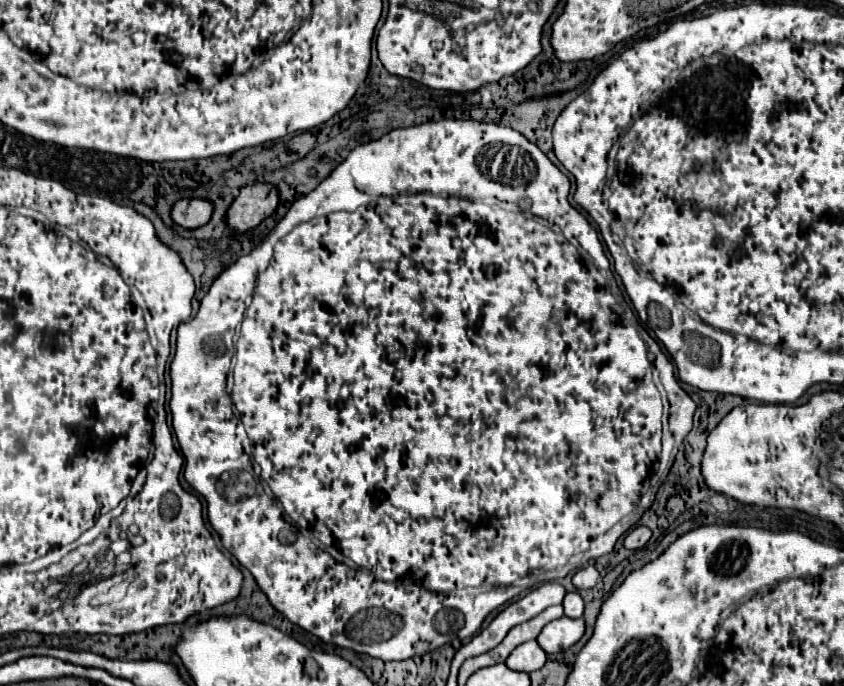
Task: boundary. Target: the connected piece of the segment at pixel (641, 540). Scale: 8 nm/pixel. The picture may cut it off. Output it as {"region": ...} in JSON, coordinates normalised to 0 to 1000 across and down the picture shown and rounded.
{"region":[[[755,767],[750,776],[745,776],[741,781],[741,799],[750,802],[750,799],[762,799],[767,793],[767,787],[771,784],[771,773],[767,767]]]}

